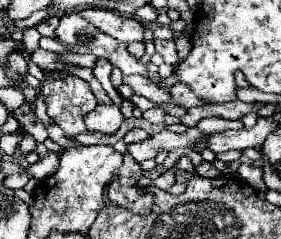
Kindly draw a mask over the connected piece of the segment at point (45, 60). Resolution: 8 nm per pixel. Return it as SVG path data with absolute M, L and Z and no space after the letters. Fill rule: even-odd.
M38 48L36 52L32 52L32 60L40 66L40 68L48 68L48 70L70 70L72 66L64 66L64 64L60 64L58 62L58 58L56 58L56 54L52 54L52 52L46 52L46 50L42 50L42 48Z

